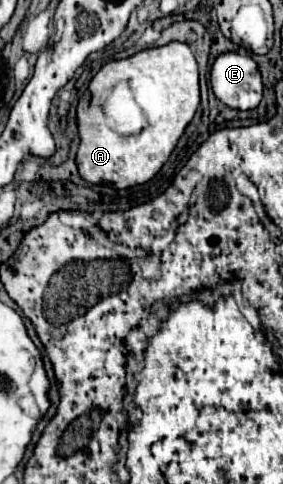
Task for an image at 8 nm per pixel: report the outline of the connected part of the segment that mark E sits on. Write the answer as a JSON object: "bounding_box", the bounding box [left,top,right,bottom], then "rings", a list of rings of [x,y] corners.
{"bounding_box":[210,54,262,110],"rings":[[[220,54],[210,70],[210,84],[220,102],[236,110],[252,110],[262,100],[262,78],[252,56]]]}

